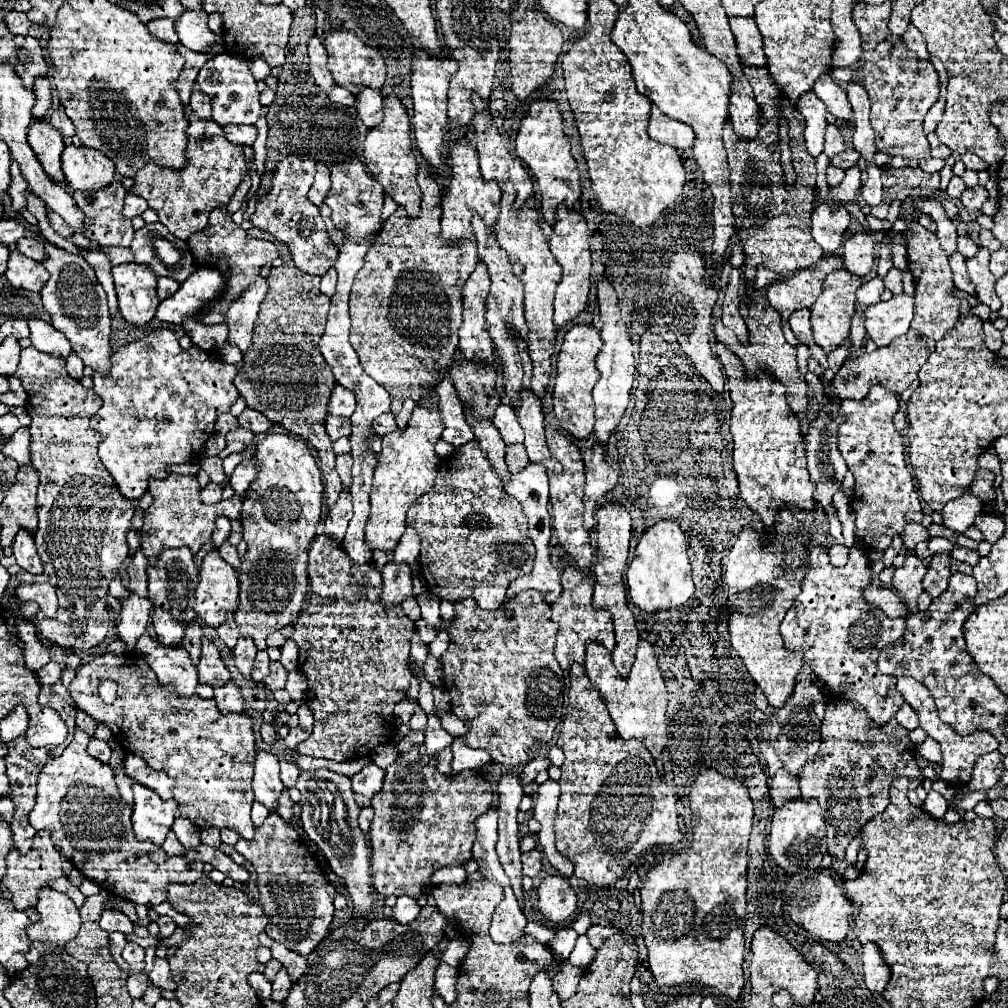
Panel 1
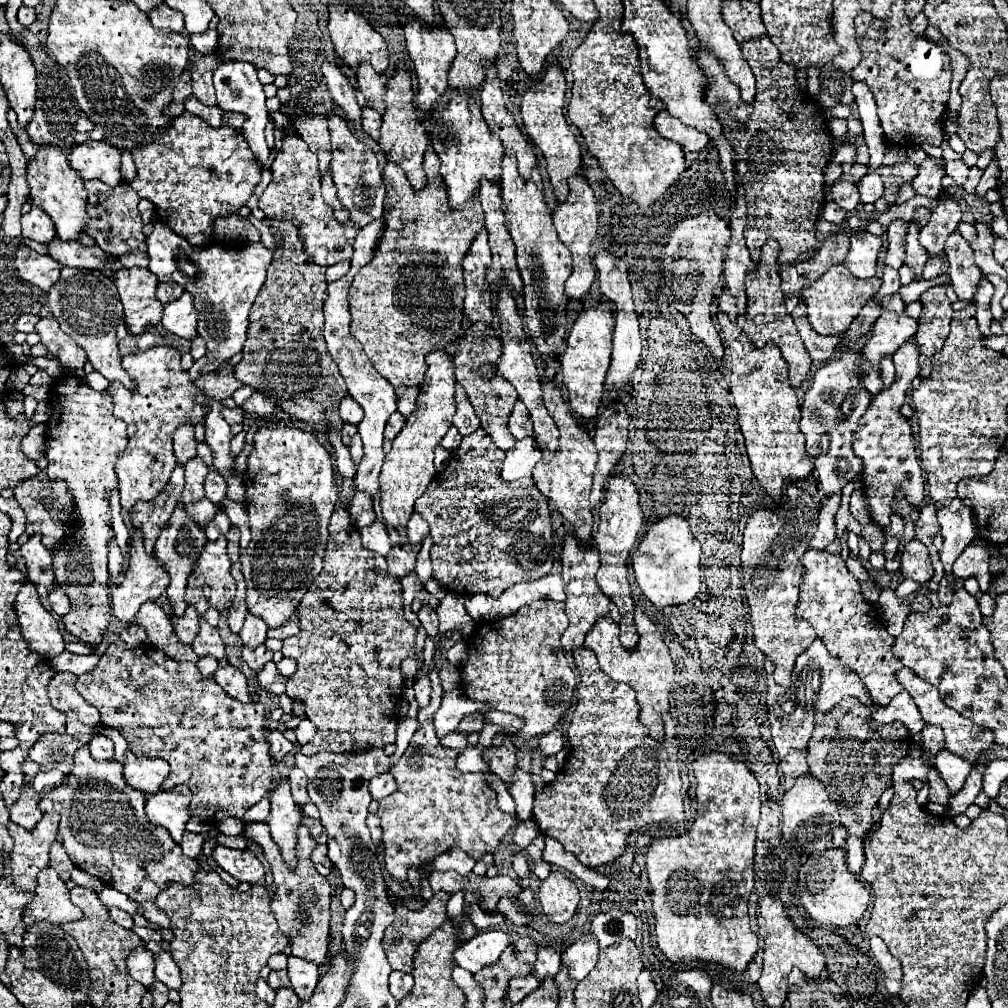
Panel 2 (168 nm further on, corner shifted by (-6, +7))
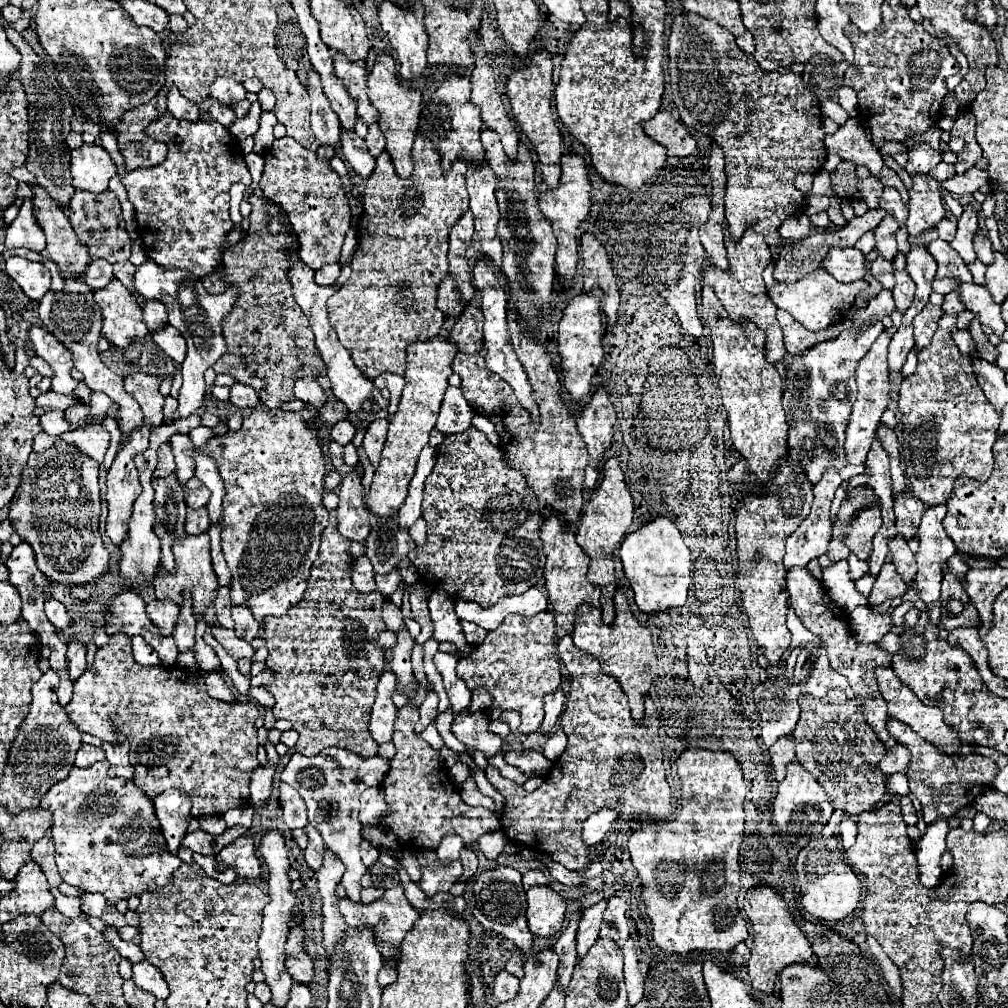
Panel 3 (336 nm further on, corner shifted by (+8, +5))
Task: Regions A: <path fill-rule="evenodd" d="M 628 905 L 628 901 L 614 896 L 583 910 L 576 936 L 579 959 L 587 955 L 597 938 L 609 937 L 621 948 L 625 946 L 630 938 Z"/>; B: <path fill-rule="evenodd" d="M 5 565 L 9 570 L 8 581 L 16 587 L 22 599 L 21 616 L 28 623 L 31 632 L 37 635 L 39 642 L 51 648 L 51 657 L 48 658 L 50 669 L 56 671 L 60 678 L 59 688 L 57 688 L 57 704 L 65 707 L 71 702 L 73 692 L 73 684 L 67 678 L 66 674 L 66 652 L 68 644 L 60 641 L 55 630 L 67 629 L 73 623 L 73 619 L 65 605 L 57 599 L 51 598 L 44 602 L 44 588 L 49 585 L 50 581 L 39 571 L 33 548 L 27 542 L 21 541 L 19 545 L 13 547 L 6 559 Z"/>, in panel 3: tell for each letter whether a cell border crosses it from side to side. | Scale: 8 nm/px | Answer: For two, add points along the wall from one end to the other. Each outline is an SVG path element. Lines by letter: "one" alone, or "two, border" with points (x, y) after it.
A: two, border (608, 900), (599, 927), (598, 935), (600, 937)
B: two, border (44, 602), (43, 610), (48, 620), (56, 628)

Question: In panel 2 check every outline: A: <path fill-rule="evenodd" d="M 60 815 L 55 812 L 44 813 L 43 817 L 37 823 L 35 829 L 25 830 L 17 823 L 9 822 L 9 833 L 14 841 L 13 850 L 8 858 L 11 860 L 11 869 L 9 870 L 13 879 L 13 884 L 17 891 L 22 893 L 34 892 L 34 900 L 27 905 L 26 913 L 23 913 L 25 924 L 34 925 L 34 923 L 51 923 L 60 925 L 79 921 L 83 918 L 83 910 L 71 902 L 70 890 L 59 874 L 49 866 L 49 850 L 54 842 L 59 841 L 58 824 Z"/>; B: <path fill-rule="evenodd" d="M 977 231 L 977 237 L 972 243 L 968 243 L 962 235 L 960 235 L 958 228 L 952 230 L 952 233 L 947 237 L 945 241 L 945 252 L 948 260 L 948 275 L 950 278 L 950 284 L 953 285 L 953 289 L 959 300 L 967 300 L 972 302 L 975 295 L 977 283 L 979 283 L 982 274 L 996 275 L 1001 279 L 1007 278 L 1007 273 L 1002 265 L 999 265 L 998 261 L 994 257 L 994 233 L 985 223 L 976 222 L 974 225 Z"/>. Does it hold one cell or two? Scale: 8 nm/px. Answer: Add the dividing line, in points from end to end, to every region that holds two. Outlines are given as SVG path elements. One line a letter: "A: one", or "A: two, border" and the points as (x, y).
A: two, border (49, 866), (36, 877), (37, 883), (33, 889), (34, 891)
B: two, border (970, 243), (974, 263), (982, 273)

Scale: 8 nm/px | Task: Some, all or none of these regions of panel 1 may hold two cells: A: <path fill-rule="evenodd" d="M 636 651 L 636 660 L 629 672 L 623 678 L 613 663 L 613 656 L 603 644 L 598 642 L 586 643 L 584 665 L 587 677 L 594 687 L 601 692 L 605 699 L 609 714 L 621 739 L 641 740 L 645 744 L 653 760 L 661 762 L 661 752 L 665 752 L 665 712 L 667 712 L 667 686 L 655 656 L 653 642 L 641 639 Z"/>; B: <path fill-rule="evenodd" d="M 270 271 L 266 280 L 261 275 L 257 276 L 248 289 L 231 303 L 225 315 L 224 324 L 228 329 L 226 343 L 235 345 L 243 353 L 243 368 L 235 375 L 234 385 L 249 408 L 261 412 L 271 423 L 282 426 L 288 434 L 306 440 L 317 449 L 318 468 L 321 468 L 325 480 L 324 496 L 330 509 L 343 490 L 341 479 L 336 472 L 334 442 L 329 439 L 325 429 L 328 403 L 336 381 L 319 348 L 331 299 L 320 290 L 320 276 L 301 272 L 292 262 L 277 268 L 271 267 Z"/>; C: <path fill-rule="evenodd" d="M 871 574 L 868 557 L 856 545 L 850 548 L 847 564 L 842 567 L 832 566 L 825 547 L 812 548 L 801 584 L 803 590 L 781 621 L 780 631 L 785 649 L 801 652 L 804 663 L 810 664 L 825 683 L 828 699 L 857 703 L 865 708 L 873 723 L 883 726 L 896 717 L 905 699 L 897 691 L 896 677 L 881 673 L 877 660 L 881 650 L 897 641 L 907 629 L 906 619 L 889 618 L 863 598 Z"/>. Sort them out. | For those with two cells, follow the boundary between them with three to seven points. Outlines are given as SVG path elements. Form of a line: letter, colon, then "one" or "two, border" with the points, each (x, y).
A: one
B: two, border (266, 280), (267, 291), (260, 302), (252, 327), (250, 344), (244, 353)
C: one

